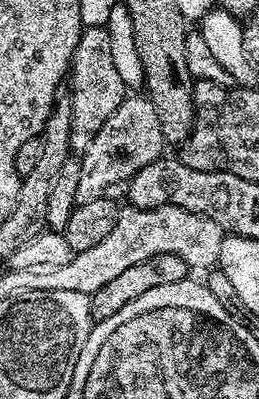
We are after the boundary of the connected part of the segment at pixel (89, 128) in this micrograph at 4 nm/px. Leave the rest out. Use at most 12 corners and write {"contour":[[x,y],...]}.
{"contour":[[101,25],[68,72],[70,148],[81,155],[128,95]]}

